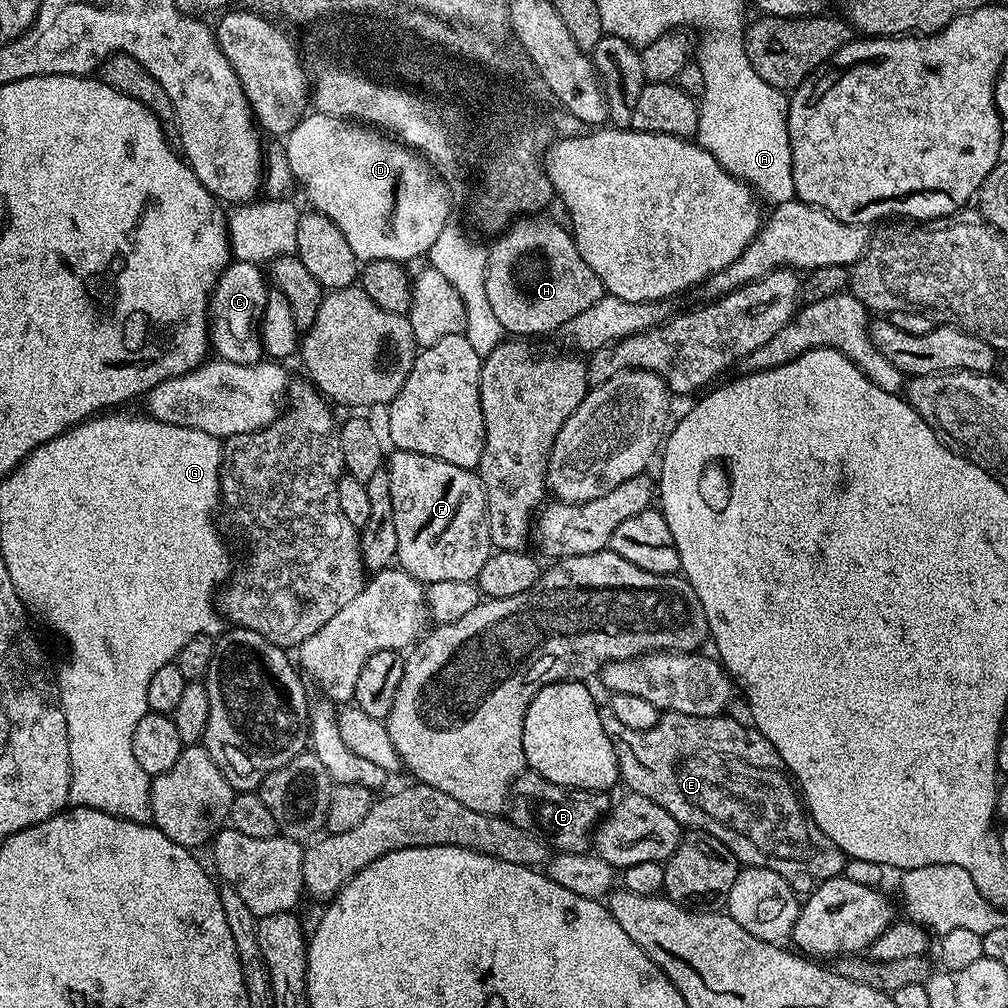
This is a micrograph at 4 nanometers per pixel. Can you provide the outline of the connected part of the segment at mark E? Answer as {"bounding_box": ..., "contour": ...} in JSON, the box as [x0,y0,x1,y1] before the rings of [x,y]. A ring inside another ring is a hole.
{"bounding_box":[600,706,846,898],"contour":[[[607,706],[600,708],[600,717],[602,718],[602,730],[606,730],[606,734],[614,746],[614,754],[618,758],[618,766],[620,767],[620,780],[622,784],[625,784],[625,789],[628,792],[637,792],[646,798],[650,798],[650,802],[658,802],[658,806],[662,806],[662,810],[669,812],[681,826],[687,826],[689,829],[698,832],[707,832],[708,835],[718,838],[718,842],[722,842],[736,855],[737,861],[741,865],[774,871],[775,874],[781,875],[785,879],[785,882],[800,898],[809,896],[815,890],[816,885],[823,880],[839,876],[845,871],[846,857],[844,852],[838,850],[838,846],[834,846],[834,842],[830,842],[830,838],[826,838],[826,834],[822,834],[822,830],[818,830],[818,826],[808,814],[807,807],[802,803],[802,797],[794,787],[794,781],[788,769],[785,768],[782,758],[774,750],[772,743],[755,726],[738,722],[731,714],[691,716],[681,712],[665,711],[659,722],[650,730],[629,730],[627,726],[622,726],[622,722],[618,722],[618,718],[614,718],[614,710],[610,710]]]}

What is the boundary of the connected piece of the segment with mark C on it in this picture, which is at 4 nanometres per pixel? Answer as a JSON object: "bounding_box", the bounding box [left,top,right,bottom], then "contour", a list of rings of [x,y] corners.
{"bounding_box":[210,259,269,364],"contour":[[[233,259],[225,266],[210,301],[210,348],[219,359],[235,364],[261,363],[264,347],[260,341],[260,319],[269,291],[265,269],[259,263]]]}

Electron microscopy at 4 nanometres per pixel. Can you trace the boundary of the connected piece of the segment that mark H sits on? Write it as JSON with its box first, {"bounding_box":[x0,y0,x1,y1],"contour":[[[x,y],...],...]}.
{"bounding_box":[486,218,606,338],"contour":[[[521,218],[509,224],[488,248],[486,298],[505,333],[516,338],[531,337],[531,332],[563,329],[582,310],[606,295],[604,284],[586,266],[567,227],[544,218]]]}

